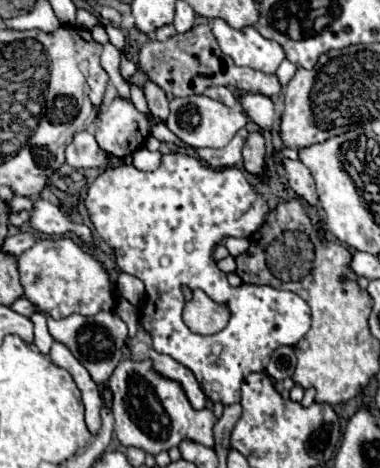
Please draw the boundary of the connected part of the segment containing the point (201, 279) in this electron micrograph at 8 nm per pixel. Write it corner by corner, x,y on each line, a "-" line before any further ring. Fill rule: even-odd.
170,152
164,154
160,168
154,172
142,172
126,164
104,170
90,184
84,206
98,236
108,246
114,248
118,268
126,274
134,274
144,282
146,298
144,304
138,308
138,312
140,326
152,336
152,348
156,352
172,356
188,370
192,370
192,374
200,382
202,392
210,402
214,404
220,402
224,406
240,402
240,386
244,378
252,372
264,372
266,362
270,362
270,356
276,348
284,344
294,346
310,330
310,308
298,294
278,290
272,286
254,286
254,284
242,284
234,288
228,284
226,274
216,266
212,258
212,250
222,238
252,236
268,214
266,200
252,190
252,186
238,168
212,170
210,166
202,164
202,160
196,156
188,156
184,152
-
182,284
188,284
192,290
200,288
214,302
224,304
230,310
230,320
226,328
222,328
218,334
212,336
192,334
190,328
182,322
184,308
184,296
180,290
-
214,342
222,344
220,356
212,354

